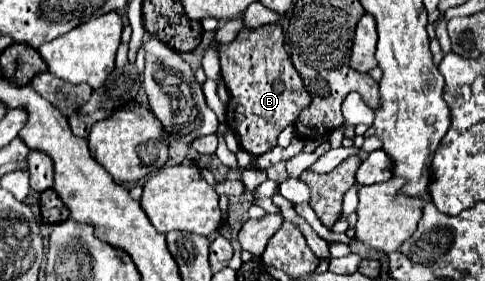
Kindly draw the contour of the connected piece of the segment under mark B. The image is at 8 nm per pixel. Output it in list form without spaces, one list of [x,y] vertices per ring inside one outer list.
[[[262,25],[258,29],[242,29],[238,37],[230,43],[218,43],[214,41],[218,55],[220,55],[220,67],[222,67],[222,79],[230,91],[230,103],[226,107],[226,125],[236,133],[240,145],[244,151],[252,155],[262,155],[276,147],[276,139],[282,129],[296,123],[296,117],[302,109],[310,107],[312,97],[304,89],[304,83],[300,75],[294,71],[294,65],[284,51],[284,33],[280,25]]]

